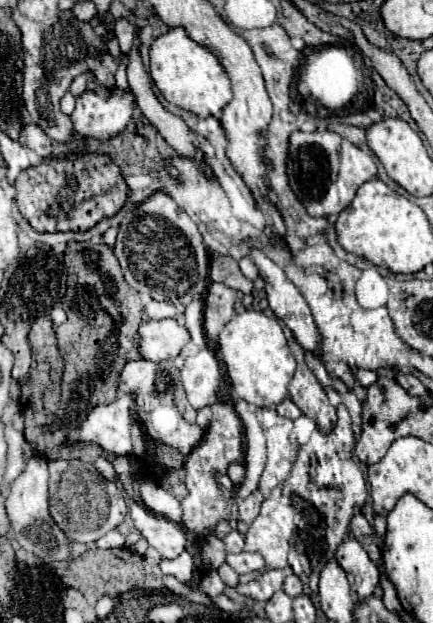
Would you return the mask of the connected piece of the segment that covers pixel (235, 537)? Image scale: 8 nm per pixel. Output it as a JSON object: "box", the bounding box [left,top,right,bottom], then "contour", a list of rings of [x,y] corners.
{"box":[224,529,245,553],"contour":[[[232,529],[232,531],[224,537],[224,545],[226,545],[226,551],[230,551],[230,553],[240,553],[245,545],[244,535],[242,535],[240,531]]]}

